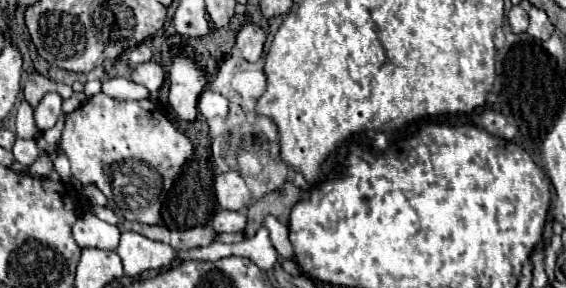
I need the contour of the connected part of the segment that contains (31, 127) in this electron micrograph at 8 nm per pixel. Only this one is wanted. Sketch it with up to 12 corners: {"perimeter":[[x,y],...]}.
{"perimeter":[[22,101],[16,115],[16,137],[36,139],[34,109]]}

